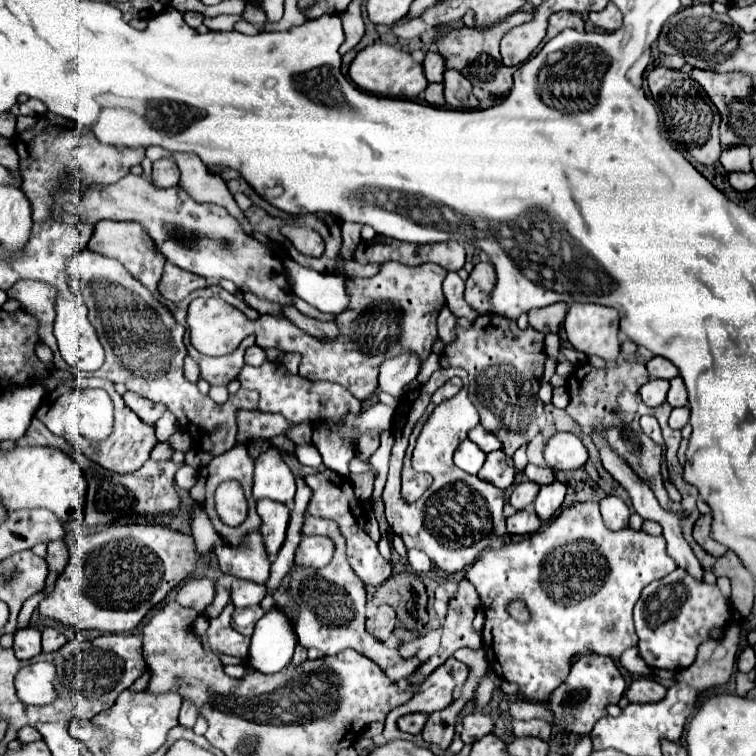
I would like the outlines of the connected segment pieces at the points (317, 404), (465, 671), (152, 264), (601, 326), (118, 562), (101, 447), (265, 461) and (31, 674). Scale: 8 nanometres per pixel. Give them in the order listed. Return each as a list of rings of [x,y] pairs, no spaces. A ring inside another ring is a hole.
[[[265,362],[259,368],[245,366],[237,378],[241,380],[243,388],[251,388],[251,390],[257,390],[261,394],[261,398],[259,398],[259,410],[261,412],[283,414],[293,424],[299,424],[305,418],[309,418],[309,420],[323,420],[327,416],[337,418],[337,416],[343,416],[345,412],[359,412],[361,410],[361,402],[341,384],[309,382],[301,376],[291,376],[283,364]]]
[[[455,658],[445,662],[443,666],[439,666],[423,684],[417,686],[413,698],[409,702],[405,702],[403,706],[393,708],[387,714],[385,720],[385,730],[383,736],[385,740],[395,740],[395,738],[411,738],[401,734],[401,730],[397,728],[397,718],[411,714],[411,712],[435,712],[435,710],[443,710],[451,704],[451,694],[453,688],[457,684],[463,684],[469,676],[469,666],[463,662],[457,662]]]
[[[101,220],[95,224],[95,232],[89,240],[89,250],[115,258],[119,260],[137,280],[141,280],[141,284],[147,284],[147,288],[159,296],[157,284],[161,282],[163,276],[163,268],[165,268],[165,256],[155,248],[153,240],[147,236],[145,230],[141,230],[141,226],[137,222],[113,222],[113,220]]]
[[[571,304],[567,318],[565,318],[565,332],[571,346],[587,356],[599,356],[605,362],[613,362],[619,356],[619,314],[615,308],[597,306],[597,304]]]
[[[109,526],[95,534],[73,534],[67,538],[71,550],[71,562],[59,574],[53,590],[53,602],[41,602],[41,614],[61,624],[69,624],[79,630],[103,630],[103,632],[129,632],[133,630],[145,614],[157,606],[171,588],[175,588],[183,578],[187,578],[195,570],[195,544],[191,536],[181,532],[173,532],[163,526]]]
[[[85,378],[81,380],[81,384],[85,386],[97,386],[97,388],[105,388],[115,404],[115,426],[113,426],[113,434],[103,440],[101,444],[93,446],[89,444],[87,450],[83,452],[89,460],[97,462],[101,468],[105,470],[111,470],[111,472],[135,472],[137,468],[141,468],[147,460],[149,460],[149,452],[153,450],[153,446],[157,444],[157,438],[155,438],[155,430],[149,428],[147,424],[143,424],[137,414],[131,412],[131,408],[123,402],[123,398],[115,392],[113,388],[113,382],[109,380],[99,380],[99,378]]]
[[[269,448],[259,454],[255,460],[255,478],[253,478],[253,496],[271,498],[283,504],[289,504],[295,496],[295,476],[289,466],[283,462],[277,448]]]
[[[35,662],[19,670],[15,676],[15,688],[17,696],[25,704],[49,704],[55,700],[55,688],[53,688],[53,664],[49,662]]]

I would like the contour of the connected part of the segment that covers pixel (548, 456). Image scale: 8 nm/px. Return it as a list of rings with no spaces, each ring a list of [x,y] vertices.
[[[559,432],[545,446],[545,462],[553,470],[575,470],[587,462],[587,448],[569,432]]]

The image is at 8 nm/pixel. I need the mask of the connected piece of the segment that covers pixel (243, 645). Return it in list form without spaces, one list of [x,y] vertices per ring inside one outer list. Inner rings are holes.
[[[227,604],[225,610],[211,620],[207,636],[211,642],[213,652],[219,656],[223,666],[229,664],[245,664],[247,656],[249,656],[249,638],[235,632],[231,626],[231,614],[233,614],[235,606]]]

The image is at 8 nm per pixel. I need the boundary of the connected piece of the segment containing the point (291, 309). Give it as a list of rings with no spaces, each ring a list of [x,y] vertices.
[[[283,306],[281,308],[283,314],[299,328],[303,328],[303,332],[315,336],[315,338],[333,338],[337,336],[337,326],[335,322],[321,322],[321,320],[315,320],[315,318],[309,318],[305,314],[301,314],[295,306]]]

